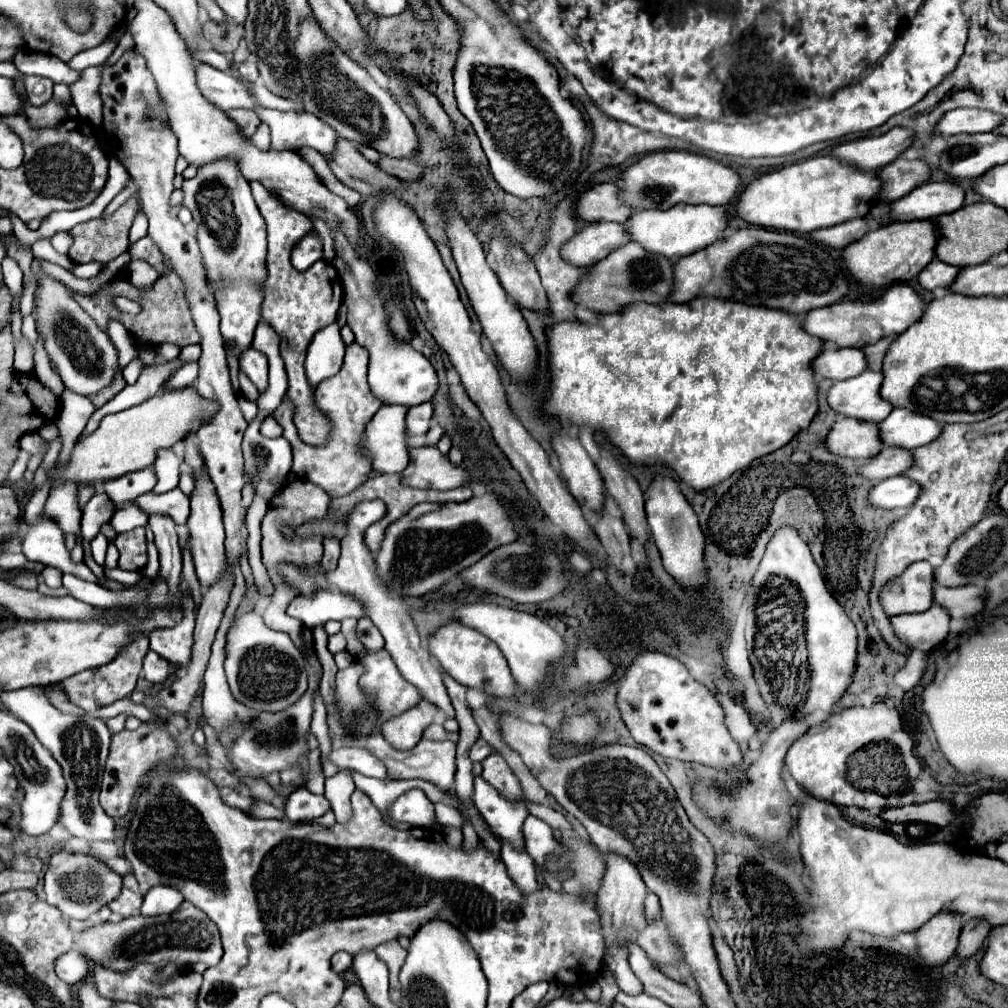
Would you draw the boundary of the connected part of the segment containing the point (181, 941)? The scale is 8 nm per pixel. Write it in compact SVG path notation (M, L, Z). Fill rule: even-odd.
M184 901L172 915L138 915L116 923L108 921L94 925L76 935L76 947L88 963L102 965L112 971L130 971L138 963L152 963L164 967L170 961L178 963L180 967L194 965L198 961L212 967L222 957L218 927L208 919L204 911L194 907L190 901Z

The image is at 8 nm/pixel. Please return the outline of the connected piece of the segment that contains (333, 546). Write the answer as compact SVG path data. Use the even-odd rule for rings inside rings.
M326 535L324 537L324 555L322 555L322 565L326 565L326 569L334 569L340 557L340 541L334 535Z

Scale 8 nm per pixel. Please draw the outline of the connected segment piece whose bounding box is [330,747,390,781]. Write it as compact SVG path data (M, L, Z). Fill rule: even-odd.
M342 747L330 753L330 761L338 767L344 769L354 769L366 777L376 777L376 779L384 779L388 781L388 767L384 765L382 759L378 759L376 755L372 755L368 749L364 747Z

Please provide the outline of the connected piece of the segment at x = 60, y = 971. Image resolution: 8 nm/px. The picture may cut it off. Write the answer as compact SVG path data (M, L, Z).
M72 949L68 953L64 953L58 961L56 961L56 975L70 983L70 985L76 985L80 981L84 981L88 977L88 963L84 959L80 959L78 951Z

